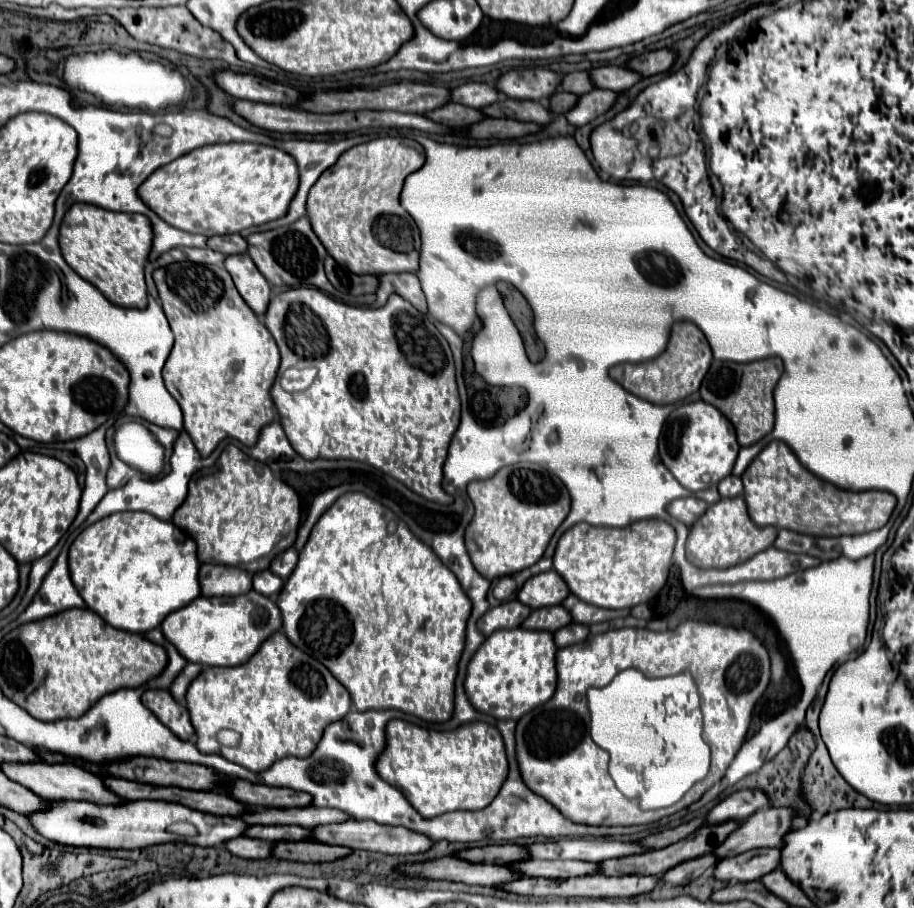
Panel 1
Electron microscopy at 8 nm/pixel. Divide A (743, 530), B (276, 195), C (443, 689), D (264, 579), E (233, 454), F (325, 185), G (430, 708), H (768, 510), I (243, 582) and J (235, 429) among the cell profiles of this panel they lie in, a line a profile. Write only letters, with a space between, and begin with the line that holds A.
A
B
C G
D
E
F
H
I
J

